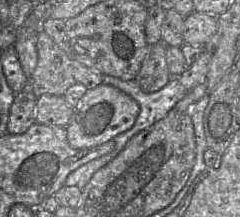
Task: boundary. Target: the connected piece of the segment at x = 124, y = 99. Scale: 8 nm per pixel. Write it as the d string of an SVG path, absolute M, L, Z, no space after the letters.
M101 84L88 90L74 107L74 113L66 125L67 141L74 149L101 145L130 129L135 123L139 111L140 107L132 97L116 87Z

